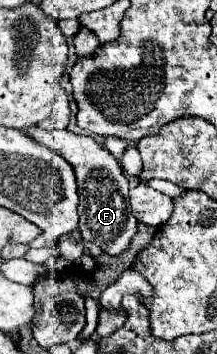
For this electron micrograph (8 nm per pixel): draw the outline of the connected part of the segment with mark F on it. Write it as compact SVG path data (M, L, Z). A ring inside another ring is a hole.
M32 126L28 134L40 142L60 152L74 168L78 178L78 194L80 194L80 232L82 238L100 246L108 256L120 256L132 242L138 232L138 220L132 216L132 208L128 208L128 178L122 174L122 168L114 160L114 156L94 142L90 136L72 134L70 130L54 130L46 132L44 128Z

